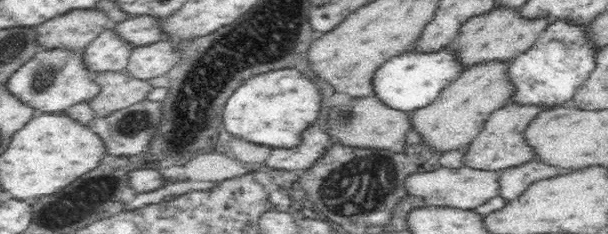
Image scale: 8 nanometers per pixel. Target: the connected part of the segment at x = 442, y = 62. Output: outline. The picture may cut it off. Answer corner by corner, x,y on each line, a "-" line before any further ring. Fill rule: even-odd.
448,47
429,55
407,51
385,62
372,75
372,95
389,109
413,113
435,102
443,87
457,79
462,70

